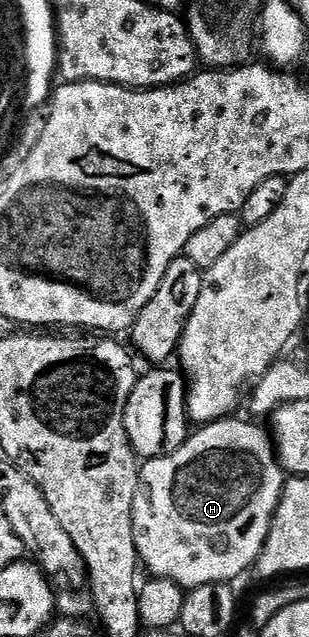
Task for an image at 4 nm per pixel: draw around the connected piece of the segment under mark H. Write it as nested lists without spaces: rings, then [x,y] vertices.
[[[225,418],[215,420],[212,424],[197,427],[184,441],[184,445],[178,450],[174,450],[165,456],[153,456],[145,459],[139,465],[140,481],[134,494],[134,506],[132,507],[132,525],[134,526],[134,542],[136,543],[136,555],[139,563],[149,568],[153,577],[161,576],[170,582],[180,585],[185,590],[191,590],[198,586],[207,584],[222,584],[225,582],[236,582],[236,579],[244,571],[251,569],[255,565],[256,559],[260,556],[262,546],[268,537],[268,531],[272,525],[272,519],[276,513],[276,507],[280,501],[280,496],[284,492],[284,481],[286,473],[280,467],[280,462],[276,458],[276,449],[272,442],[272,437],[267,431],[264,432],[256,424],[247,424],[244,420],[237,418]]]

